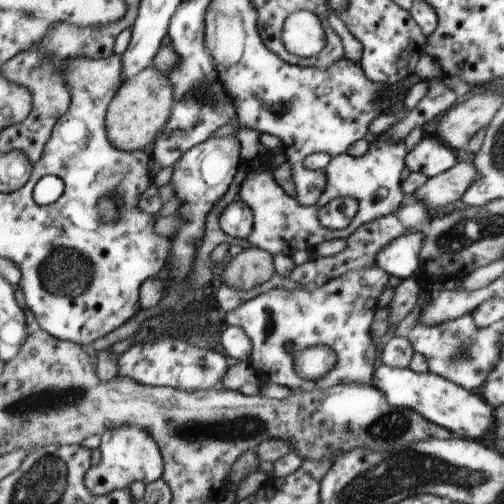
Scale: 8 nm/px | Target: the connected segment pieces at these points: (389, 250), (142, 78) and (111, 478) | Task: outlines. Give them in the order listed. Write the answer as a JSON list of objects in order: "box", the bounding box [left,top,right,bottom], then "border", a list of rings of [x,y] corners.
[{"box":[375,232,423,280],"border":[[[422,232],[401,234],[399,238],[383,246],[383,250],[375,256],[376,262],[390,276],[401,280],[412,277],[419,266],[417,254],[421,250],[423,236]]]},{"box":[107,64,175,152],"border":[[[149,64],[135,78],[123,83],[108,108],[107,128],[110,129],[111,144],[131,152],[150,150],[169,122],[175,102],[174,85],[171,84],[170,76],[159,72],[155,64]]]},{"box":[85,425,165,496],"border":[[[138,425],[107,428],[101,437],[99,449],[101,461],[92,466],[85,476],[85,484],[95,496],[111,494],[114,490],[130,487],[135,482],[151,484],[164,474],[165,461],[159,444],[145,428],[139,428]]]}]

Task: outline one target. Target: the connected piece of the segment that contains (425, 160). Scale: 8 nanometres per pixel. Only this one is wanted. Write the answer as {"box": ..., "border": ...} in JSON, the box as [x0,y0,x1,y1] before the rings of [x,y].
{"box":[405,131,457,178],"border":[[[429,131],[406,153],[405,163],[410,173],[431,178],[449,170],[457,160],[451,150]]]}

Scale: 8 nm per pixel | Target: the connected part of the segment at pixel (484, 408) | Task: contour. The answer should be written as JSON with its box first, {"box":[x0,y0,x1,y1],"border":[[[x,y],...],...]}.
{"box":[370,363,495,442],"border":[[[382,363],[372,371],[370,384],[379,389],[379,392],[383,392],[387,404],[395,408],[409,408],[433,424],[452,432],[456,437],[485,442],[495,430],[495,408],[487,404],[479,393],[467,392],[466,389],[433,374],[430,370],[419,374],[409,367],[391,368]]]}

